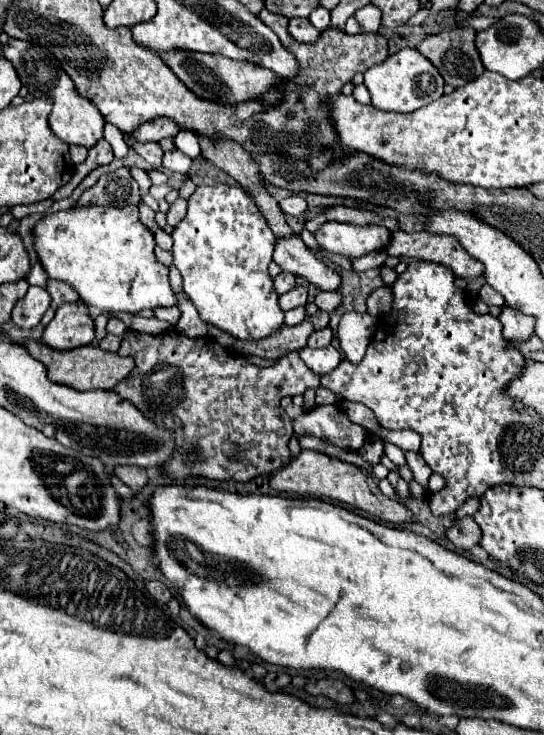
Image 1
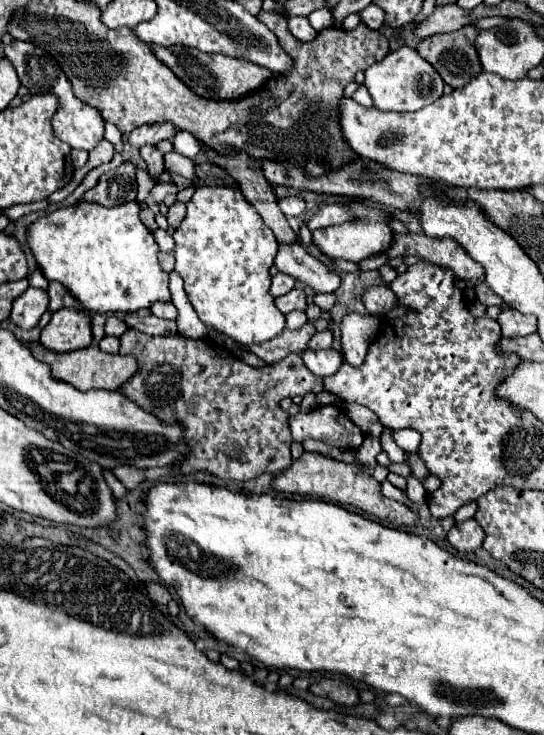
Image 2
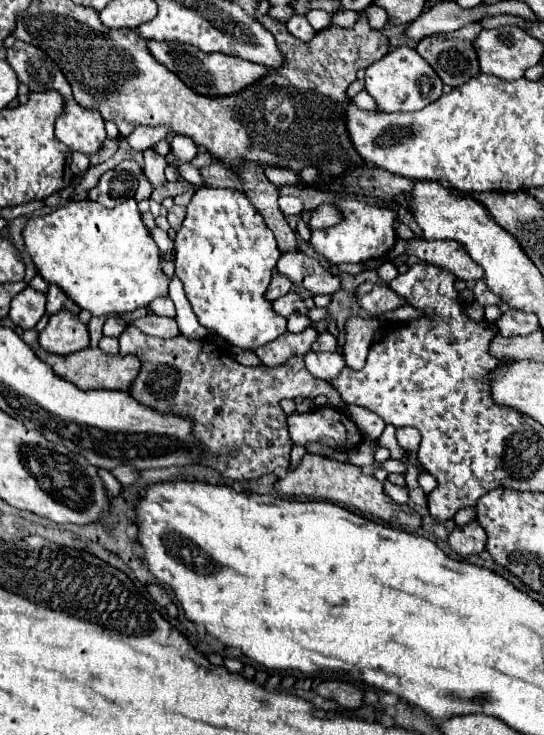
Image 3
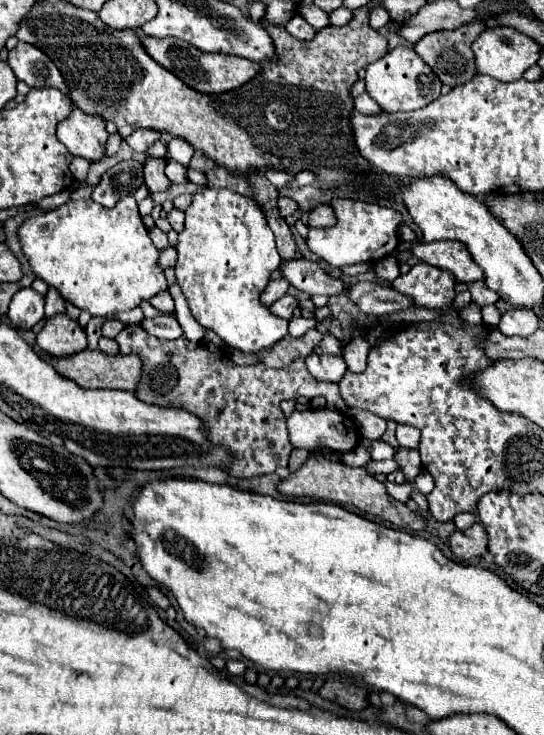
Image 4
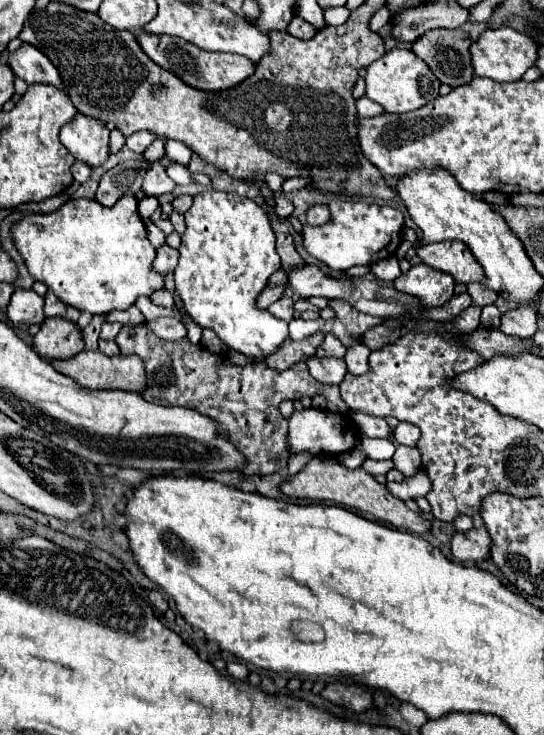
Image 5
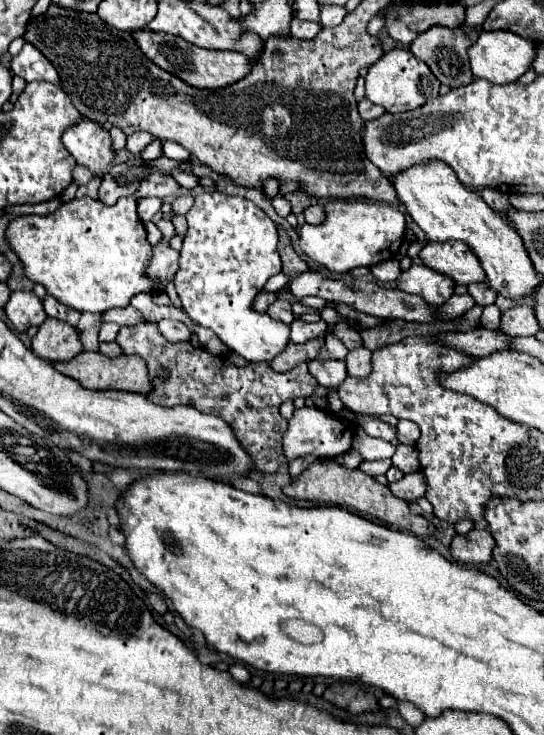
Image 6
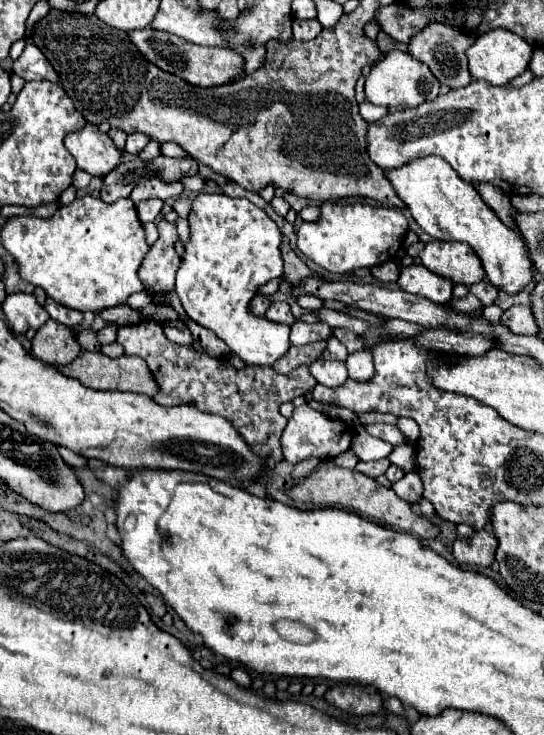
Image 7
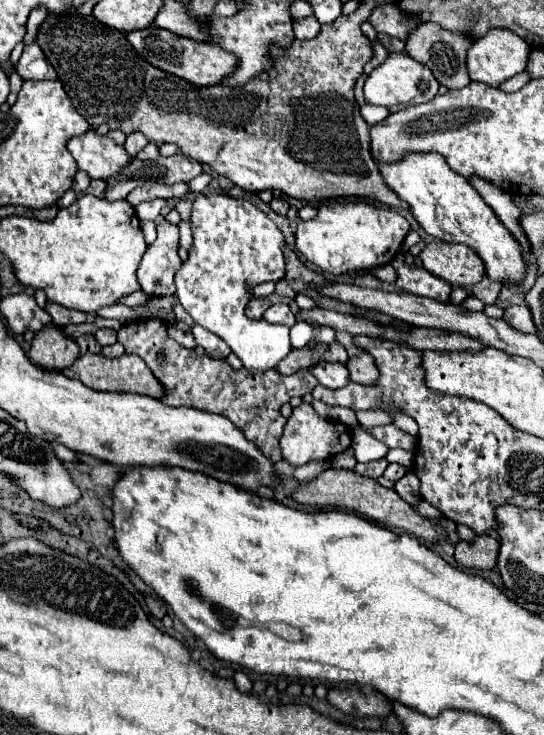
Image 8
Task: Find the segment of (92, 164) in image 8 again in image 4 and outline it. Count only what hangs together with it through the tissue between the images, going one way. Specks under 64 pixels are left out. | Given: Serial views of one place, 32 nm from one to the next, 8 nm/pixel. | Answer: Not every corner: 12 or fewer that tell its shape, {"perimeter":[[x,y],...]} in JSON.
{"perimeter":[[74,104],[56,136],[70,154],[102,158],[108,140],[100,116]]}

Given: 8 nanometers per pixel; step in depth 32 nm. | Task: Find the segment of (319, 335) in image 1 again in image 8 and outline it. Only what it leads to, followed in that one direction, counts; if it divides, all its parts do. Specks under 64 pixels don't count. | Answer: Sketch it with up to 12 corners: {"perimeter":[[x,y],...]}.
{"perimeter":[[340,342],[328,346],[326,358],[332,362],[346,362],[348,354]]}

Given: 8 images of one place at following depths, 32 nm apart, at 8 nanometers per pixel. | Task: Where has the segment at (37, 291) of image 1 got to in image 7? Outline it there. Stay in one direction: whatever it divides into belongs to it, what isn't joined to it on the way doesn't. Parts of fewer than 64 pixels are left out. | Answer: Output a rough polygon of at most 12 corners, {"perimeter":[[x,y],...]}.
{"perimeter":[[24,292],[10,294],[2,310],[16,334],[38,330],[50,318]]}

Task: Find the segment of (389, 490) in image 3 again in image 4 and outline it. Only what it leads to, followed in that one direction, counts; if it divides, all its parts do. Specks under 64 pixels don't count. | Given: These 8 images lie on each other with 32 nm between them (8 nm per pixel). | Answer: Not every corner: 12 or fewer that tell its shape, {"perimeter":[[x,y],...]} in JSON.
{"perimeter":[[386,482],[386,490],[394,500],[406,504],[412,484]]}

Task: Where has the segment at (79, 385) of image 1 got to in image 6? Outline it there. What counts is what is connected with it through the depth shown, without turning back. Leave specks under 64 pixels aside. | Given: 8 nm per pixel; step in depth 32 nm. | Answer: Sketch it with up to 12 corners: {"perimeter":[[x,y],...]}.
{"perimeter":[[80,352],[54,362],[90,390],[148,394],[140,356]]}

